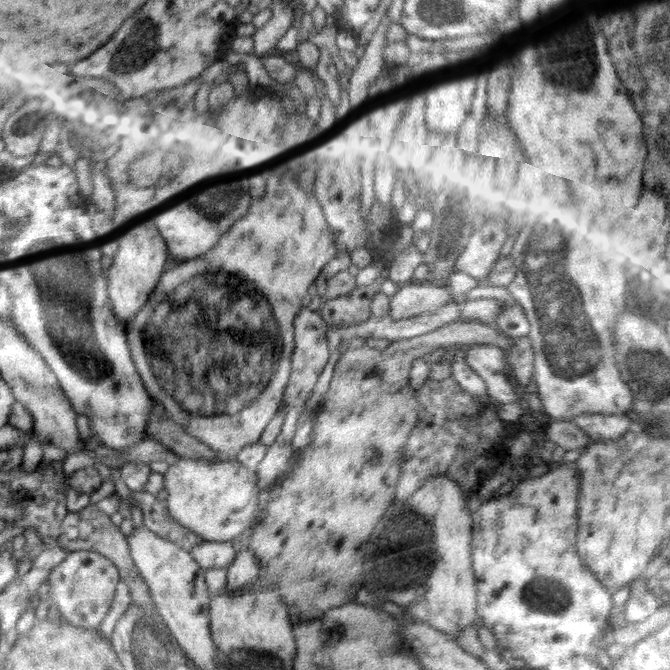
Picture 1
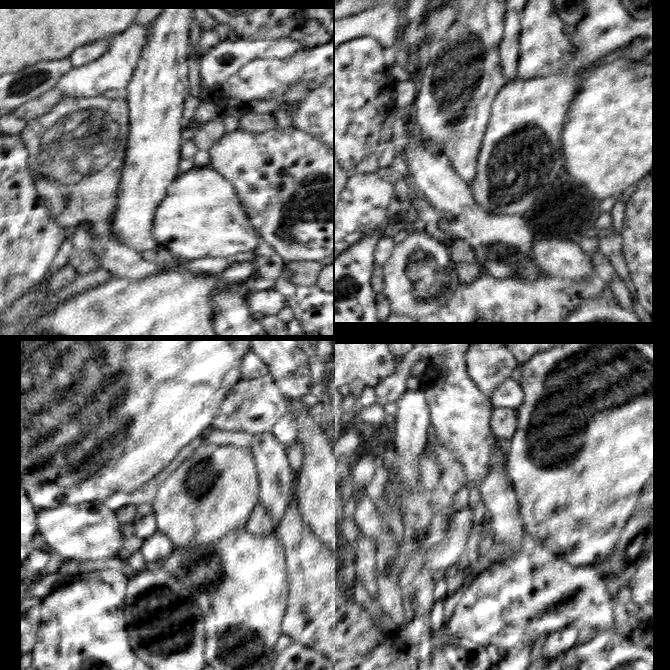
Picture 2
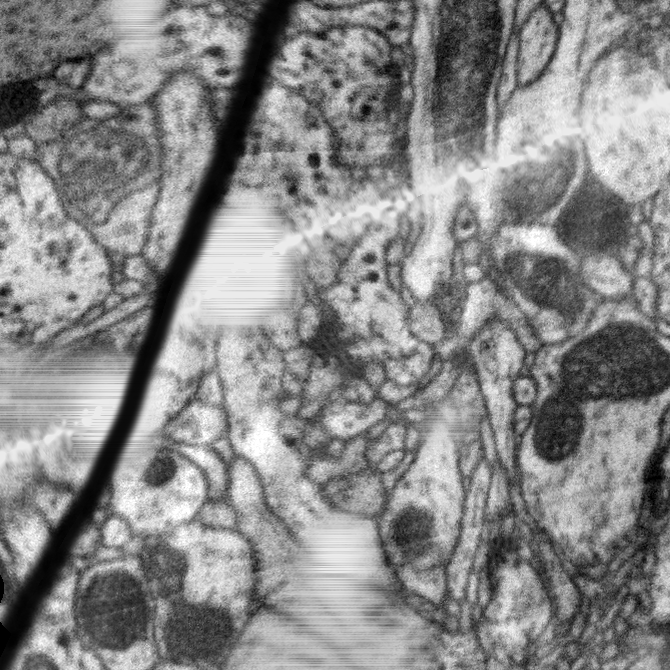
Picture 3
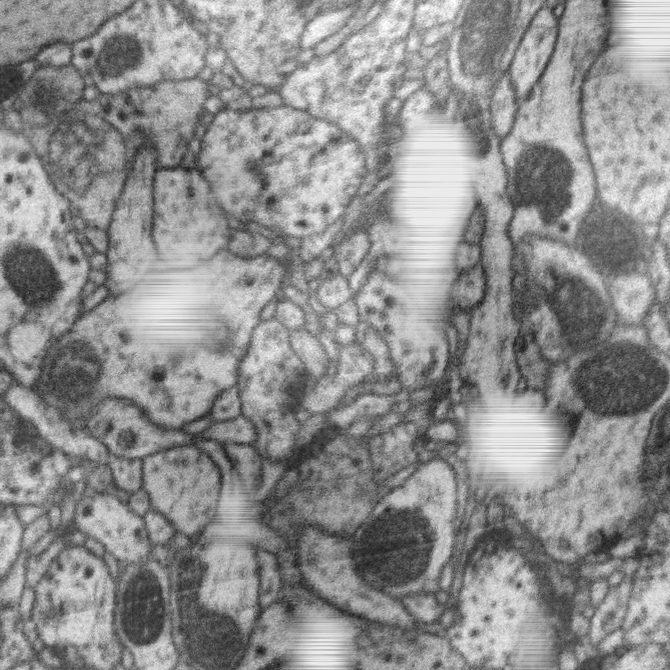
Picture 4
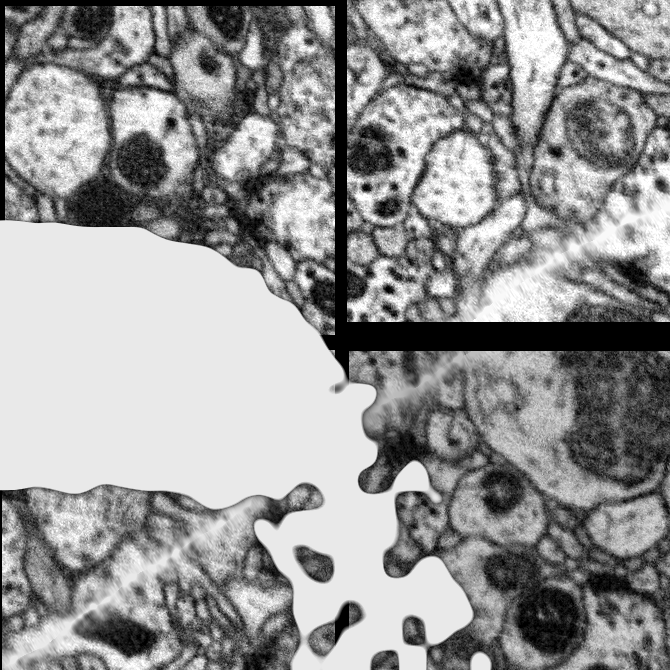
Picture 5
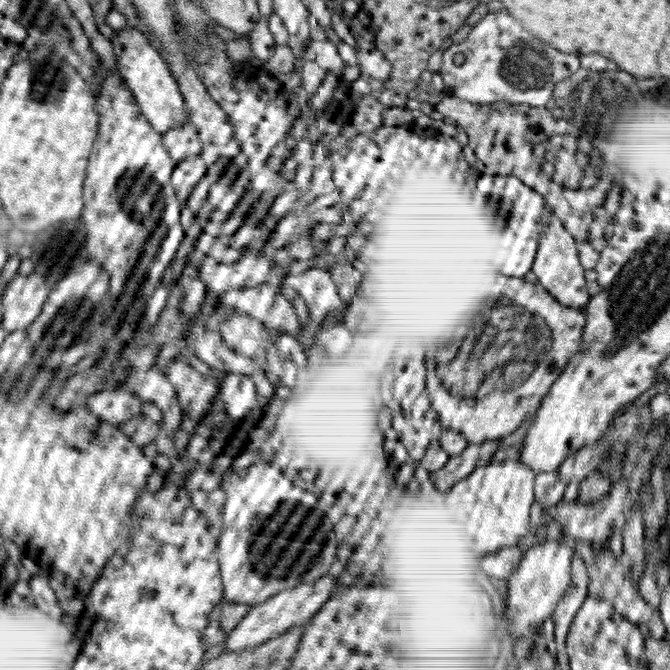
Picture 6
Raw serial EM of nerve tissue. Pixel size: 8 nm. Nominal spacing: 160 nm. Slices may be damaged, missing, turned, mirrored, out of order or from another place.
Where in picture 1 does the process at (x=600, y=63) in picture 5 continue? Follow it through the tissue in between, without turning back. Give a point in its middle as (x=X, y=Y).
(x=174, y=37)

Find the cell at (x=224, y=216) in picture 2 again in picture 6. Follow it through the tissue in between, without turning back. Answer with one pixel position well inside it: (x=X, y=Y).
(x=504, y=218)

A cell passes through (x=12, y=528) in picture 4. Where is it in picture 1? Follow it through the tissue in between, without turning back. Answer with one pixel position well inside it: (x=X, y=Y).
(x=2, y=572)

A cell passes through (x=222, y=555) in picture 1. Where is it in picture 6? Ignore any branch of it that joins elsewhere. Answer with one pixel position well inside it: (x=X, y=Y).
(x=501, y=566)

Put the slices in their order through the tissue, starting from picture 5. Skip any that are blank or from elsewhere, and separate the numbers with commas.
5, 2, 3, 4, 6, 1

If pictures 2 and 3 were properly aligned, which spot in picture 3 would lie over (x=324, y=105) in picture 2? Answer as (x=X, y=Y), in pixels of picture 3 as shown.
(x=305, y=65)

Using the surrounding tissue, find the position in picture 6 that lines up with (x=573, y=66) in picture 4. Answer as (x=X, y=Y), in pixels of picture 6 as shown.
(x=94, y=80)

